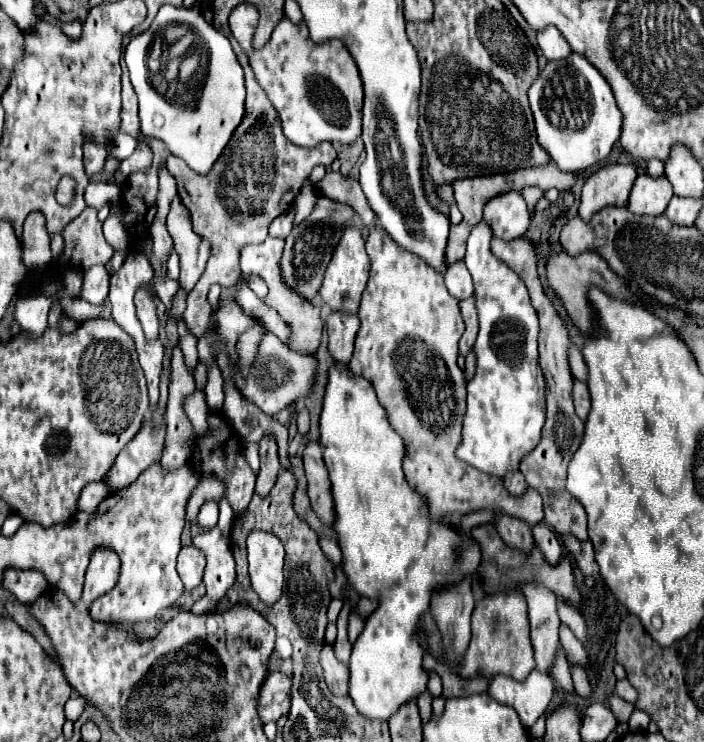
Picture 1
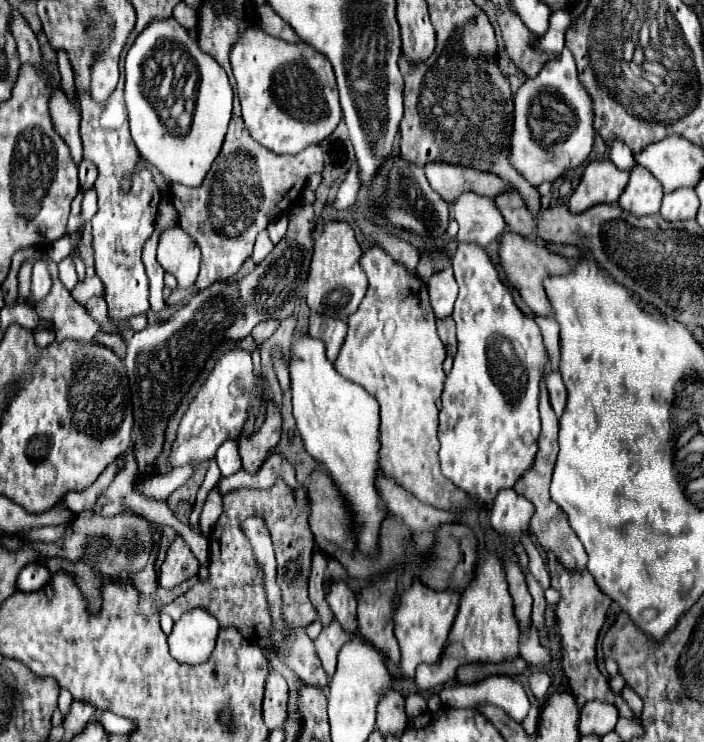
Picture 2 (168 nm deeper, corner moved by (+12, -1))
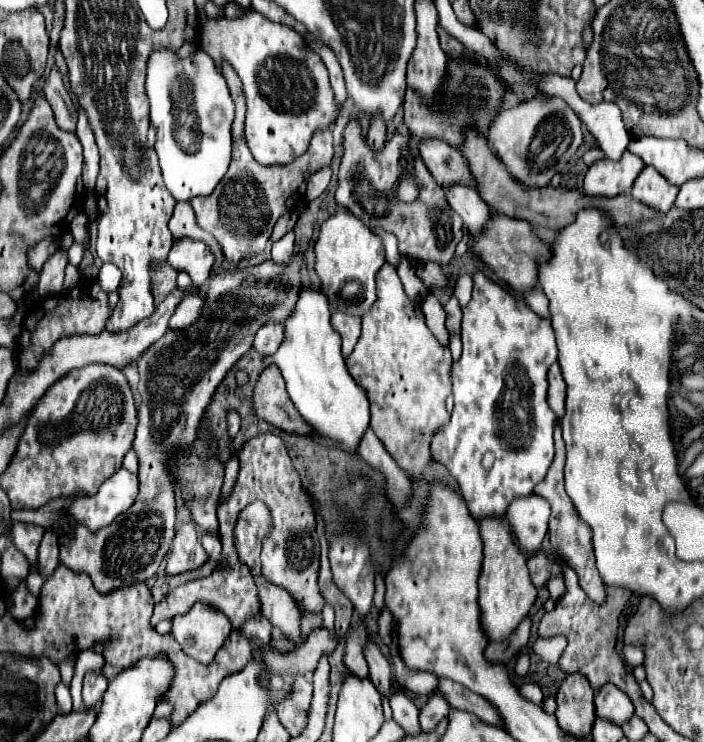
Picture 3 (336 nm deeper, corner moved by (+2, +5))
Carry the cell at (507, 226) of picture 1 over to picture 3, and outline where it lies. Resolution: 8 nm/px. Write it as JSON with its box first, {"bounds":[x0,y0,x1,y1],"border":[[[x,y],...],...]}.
{"bounds":[446,184,492,236],"border":[[[456,184],[456,186],[448,188],[446,198],[448,198],[448,204],[454,208],[454,212],[458,212],[462,216],[466,230],[472,236],[480,236],[484,232],[484,226],[492,218],[492,210],[482,200],[480,192],[472,186]]]}

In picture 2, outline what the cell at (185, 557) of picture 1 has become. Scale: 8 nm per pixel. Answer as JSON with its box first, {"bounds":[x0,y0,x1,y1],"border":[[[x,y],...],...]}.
{"bounds":[158,534,200,588],"border":[[[178,534],[174,538],[174,542],[170,544],[166,558],[160,566],[158,584],[162,588],[174,588],[176,584],[182,584],[184,580],[196,576],[198,568],[200,568],[200,564],[196,560],[196,556],[192,554],[192,550],[184,542],[184,538]]]}

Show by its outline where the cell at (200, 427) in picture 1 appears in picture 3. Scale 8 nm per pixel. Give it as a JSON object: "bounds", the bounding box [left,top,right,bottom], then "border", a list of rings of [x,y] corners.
{"bounds":[70,468,138,532],"border":[[[120,468],[114,472],[98,490],[98,494],[80,498],[70,508],[80,524],[88,526],[92,532],[110,524],[118,514],[126,512],[134,498],[138,496],[138,476]]]}

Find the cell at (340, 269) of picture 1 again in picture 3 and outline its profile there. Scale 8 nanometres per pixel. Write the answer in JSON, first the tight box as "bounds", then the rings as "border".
{"bounds":[314,212,386,316],"border":[[[338,212],[322,224],[320,236],[314,244],[314,252],[316,274],[330,308],[352,316],[364,316],[376,300],[374,276],[386,262],[380,238],[370,228],[366,228],[366,224],[362,224],[352,212]]]}

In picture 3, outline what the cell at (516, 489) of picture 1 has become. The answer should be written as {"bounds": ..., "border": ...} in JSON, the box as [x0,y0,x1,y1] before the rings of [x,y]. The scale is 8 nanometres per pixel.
{"bounds":[506,494,550,554],"border":[[[536,494],[512,500],[506,510],[506,520],[512,534],[526,554],[536,554],[540,550],[540,544],[548,532],[548,518],[550,504]]]}

